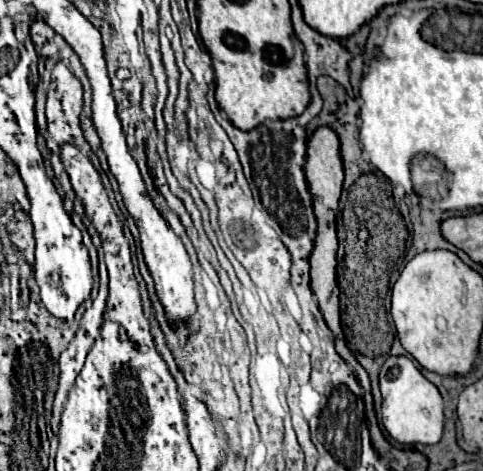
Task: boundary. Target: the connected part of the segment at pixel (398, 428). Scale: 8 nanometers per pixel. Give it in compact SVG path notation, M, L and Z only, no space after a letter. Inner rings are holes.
M387 357L387 361L381 367L381 373L379 373L379 385L381 385L381 397L383 397L381 419L383 419L387 433L397 443L401 443L401 445L417 445L417 443L435 445L435 443L439 443L439 439L443 435L443 397L441 397L439 389L421 375L417 365L409 357Z

